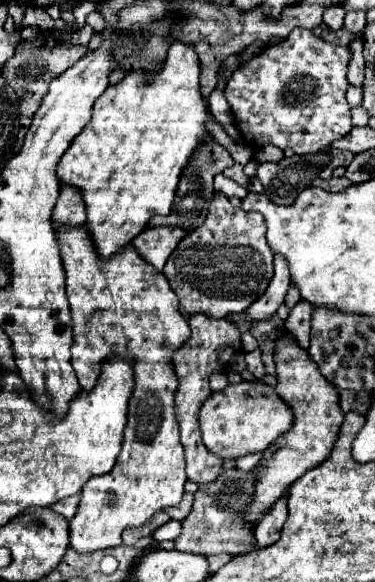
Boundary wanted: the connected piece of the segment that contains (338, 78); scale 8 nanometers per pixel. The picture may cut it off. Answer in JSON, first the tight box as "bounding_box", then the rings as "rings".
{"bounding_box":[225,28,351,154],"rings":[[[295,28],[289,38],[281,44],[271,44],[253,56],[249,62],[243,62],[239,70],[231,76],[225,89],[225,97],[233,116],[237,118],[237,128],[243,134],[243,140],[249,146],[273,144],[281,150],[291,148],[295,154],[315,154],[327,150],[329,144],[351,126],[351,108],[345,100],[347,92],[347,64],[349,64],[349,46],[337,46],[321,40],[311,30]]]}

